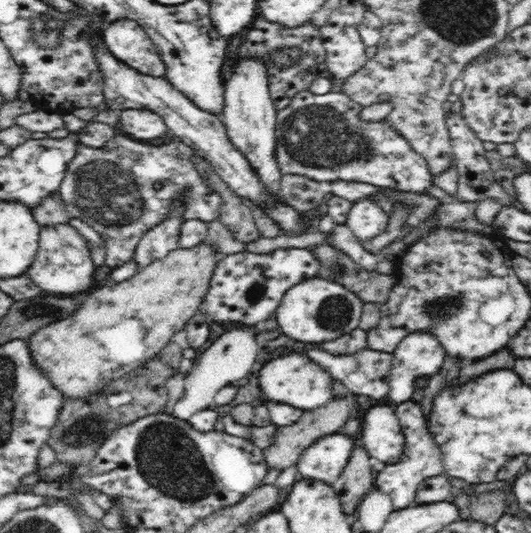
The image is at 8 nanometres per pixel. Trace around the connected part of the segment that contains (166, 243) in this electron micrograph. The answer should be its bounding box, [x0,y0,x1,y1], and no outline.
[134,198,184,267]

